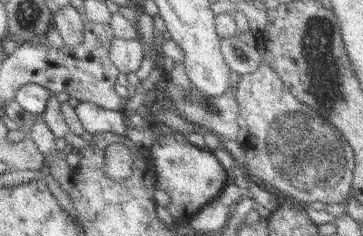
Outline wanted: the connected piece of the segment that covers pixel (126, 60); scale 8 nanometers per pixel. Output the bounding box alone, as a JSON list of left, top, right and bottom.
[108,38,143,73]

